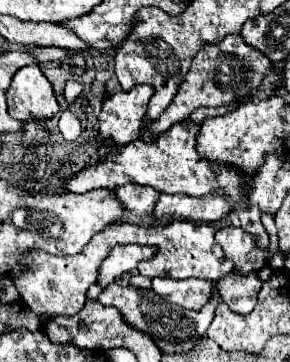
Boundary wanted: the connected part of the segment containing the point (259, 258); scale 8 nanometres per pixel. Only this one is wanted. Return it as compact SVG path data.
M226 226L216 232L216 242L222 246L224 256L234 262L234 274L246 276L260 270L268 262L268 252L254 246L254 236L238 226Z

